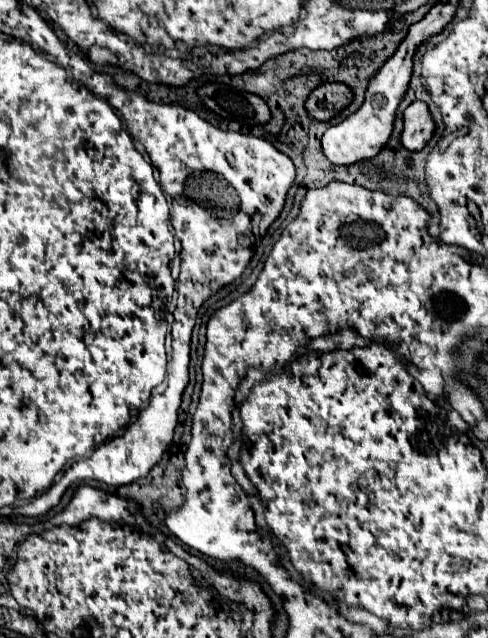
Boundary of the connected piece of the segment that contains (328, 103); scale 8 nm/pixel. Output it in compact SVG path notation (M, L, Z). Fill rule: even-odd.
M323 82L321 86L317 86L311 92L311 96L305 102L305 108L307 108L307 114L313 120L327 122L339 110L349 106L351 98L353 98L353 94L345 84L341 84L341 82Z

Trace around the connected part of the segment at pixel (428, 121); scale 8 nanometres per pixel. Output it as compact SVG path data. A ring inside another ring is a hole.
M413 102L403 112L403 132L401 132L401 144L407 150L421 150L435 130L433 118L425 106L425 102Z

